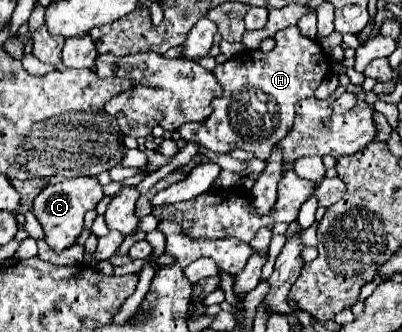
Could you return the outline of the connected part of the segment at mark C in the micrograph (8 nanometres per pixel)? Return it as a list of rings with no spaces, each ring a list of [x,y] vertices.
[[[91,176],[71,178],[71,180],[65,180],[61,184],[53,184],[53,186],[47,186],[45,190],[41,190],[41,194],[33,202],[33,214],[45,232],[45,242],[55,252],[61,252],[61,250],[73,246],[83,230],[85,212],[95,208],[101,198],[103,198],[101,184],[97,182],[97,178],[91,178]]]

